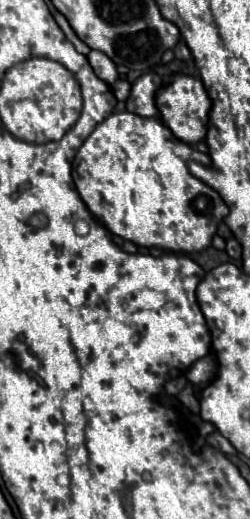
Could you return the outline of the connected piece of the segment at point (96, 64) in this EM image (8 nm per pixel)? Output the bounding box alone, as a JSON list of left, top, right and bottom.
[88,51,118,85]

